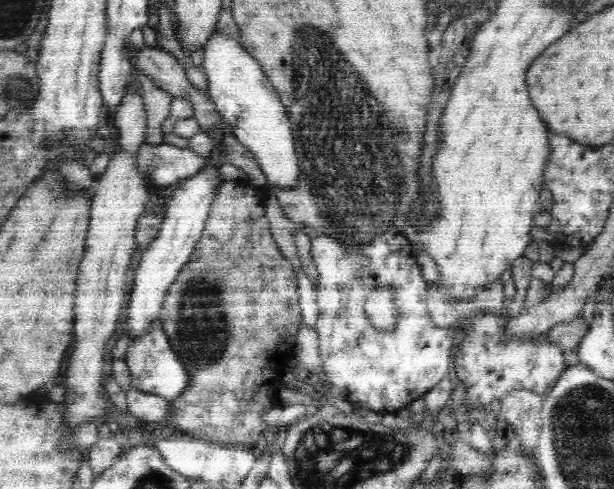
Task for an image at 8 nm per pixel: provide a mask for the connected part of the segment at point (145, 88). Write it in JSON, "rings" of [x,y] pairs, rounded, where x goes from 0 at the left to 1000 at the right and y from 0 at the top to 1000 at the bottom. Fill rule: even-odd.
{"rings":[[[215,131],[217,157],[231,180],[231,194],[239,237],[239,274],[236,292],[246,299],[262,299],[267,294],[262,268],[262,254],[277,235],[279,209],[285,202],[274,188],[259,180],[249,164],[226,149],[226,143]]]}

